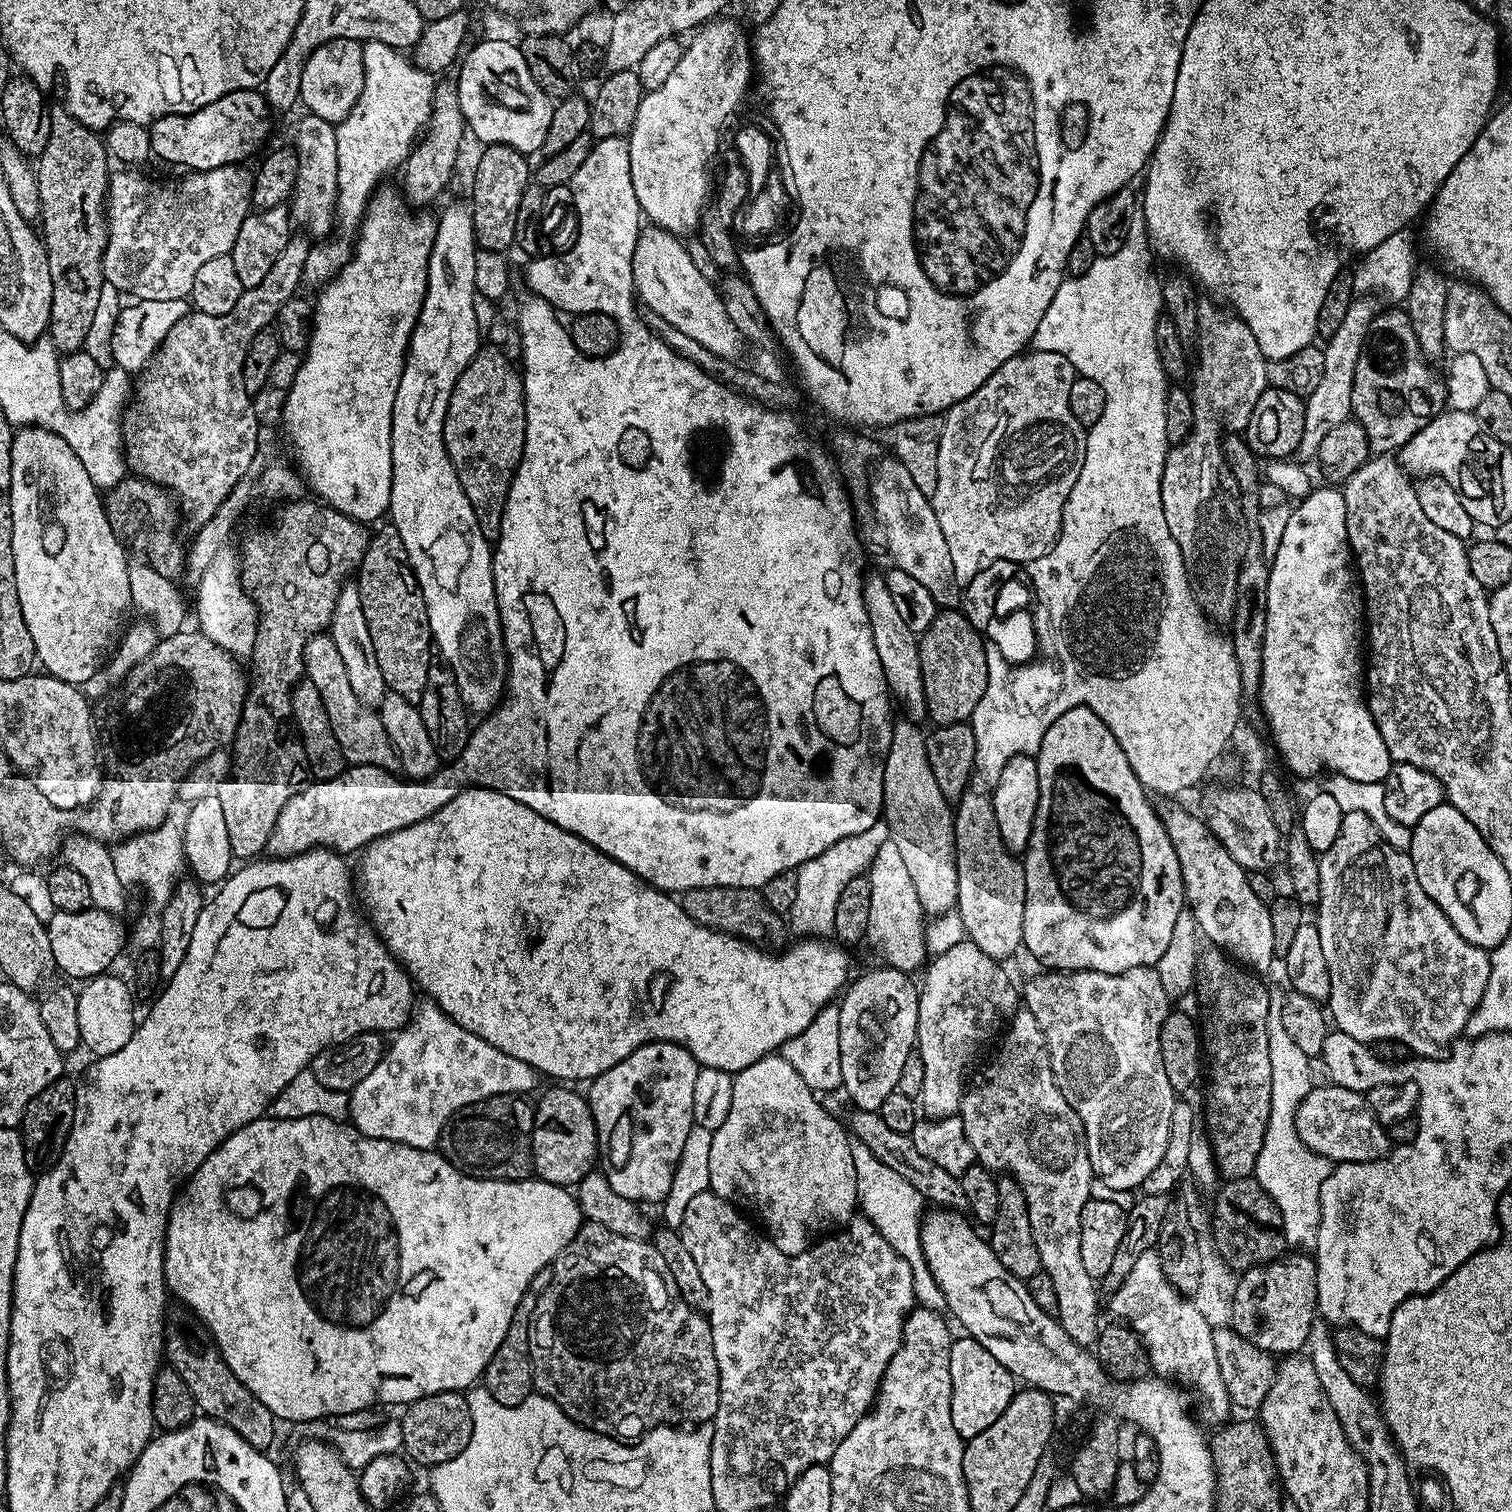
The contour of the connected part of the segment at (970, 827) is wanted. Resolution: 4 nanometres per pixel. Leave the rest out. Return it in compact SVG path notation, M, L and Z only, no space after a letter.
M976 786L969 787L968 791L962 794L962 798L955 805L952 825L954 826L954 838L956 839L956 869L958 870L958 894L956 895L955 911L959 912L962 918L965 937L972 940L974 946L978 946L978 950L982 950L982 954L990 954L990 958L1001 962L1007 961L1007 956L1014 955L1018 950L1021 951L1024 943L1024 911L1026 910L1026 874L1024 873L1024 865L1013 853L1008 851L1008 847L1004 844L1004 839L1002 839L998 830L992 797L987 791L979 792Z

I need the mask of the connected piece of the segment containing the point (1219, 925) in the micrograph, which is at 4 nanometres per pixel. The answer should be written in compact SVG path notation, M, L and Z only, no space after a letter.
M1164 802L1164 805L1159 805L1158 811L1160 813L1160 821L1164 823L1166 834L1174 846L1174 854L1178 854L1178 862L1180 863L1180 869L1182 870L1182 878L1184 882L1185 901L1187 902L1188 908L1197 922L1197 929L1201 932L1202 936L1204 934L1209 939L1209 943L1212 943L1215 947L1223 949L1229 956L1231 956L1231 958L1236 960L1237 963L1243 964L1244 967L1258 974L1265 974L1264 972L1268 971L1272 964L1276 962L1276 957L1274 956L1274 929L1271 927L1268 905L1259 901L1259 899L1255 897L1254 890L1250 887L1248 873L1242 866L1238 866L1238 862L1234 862L1234 858L1230 858L1230 854L1222 845L1220 845L1219 840L1209 833L1203 819L1201 819L1199 815L1191 816L1191 814L1184 808L1171 808L1168 804L1171 803Z

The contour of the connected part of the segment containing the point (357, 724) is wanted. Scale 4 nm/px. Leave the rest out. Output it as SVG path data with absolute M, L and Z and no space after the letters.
M331 635L312 636L304 647L304 676L318 686L318 694L322 694L322 706L326 706L326 718L330 718L330 730L334 730L334 738L342 750L345 761L349 765L365 764L385 768L387 772L400 772L400 759L382 726L379 715L366 707L354 695L346 675L346 665L338 655L338 646L334 646Z

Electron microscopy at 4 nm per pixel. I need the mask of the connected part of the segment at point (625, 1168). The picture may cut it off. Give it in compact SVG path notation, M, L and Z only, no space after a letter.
M656 1040L587 1085L586 1099L600 1143L598 1164L614 1194L645 1205L659 1205L670 1194L686 1134L694 1126L694 1081L700 1069L687 1048Z

